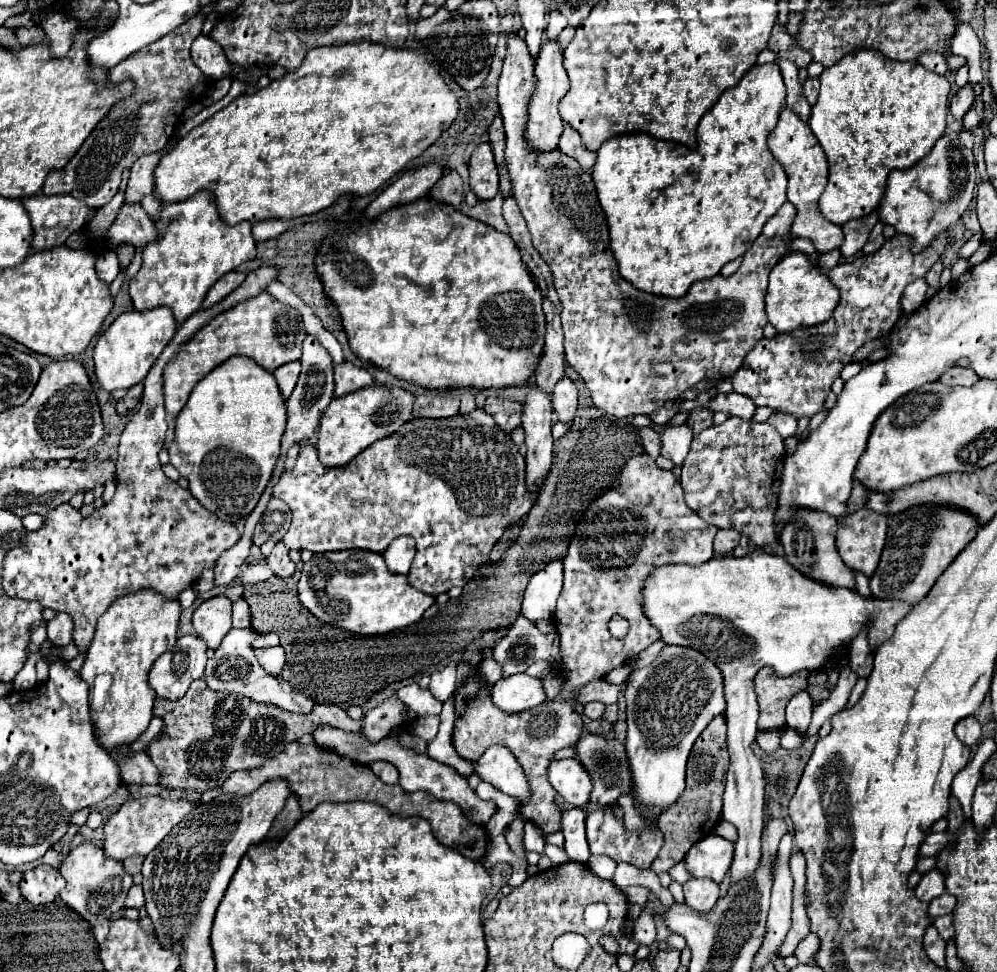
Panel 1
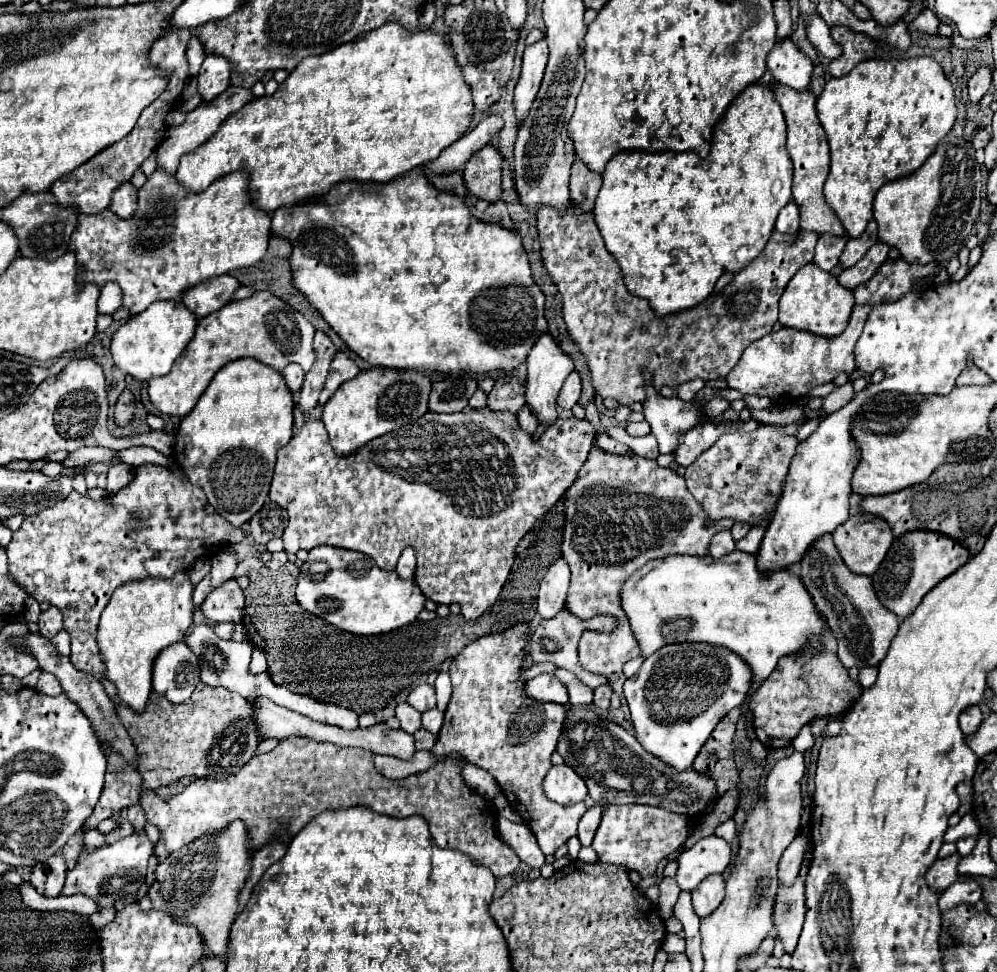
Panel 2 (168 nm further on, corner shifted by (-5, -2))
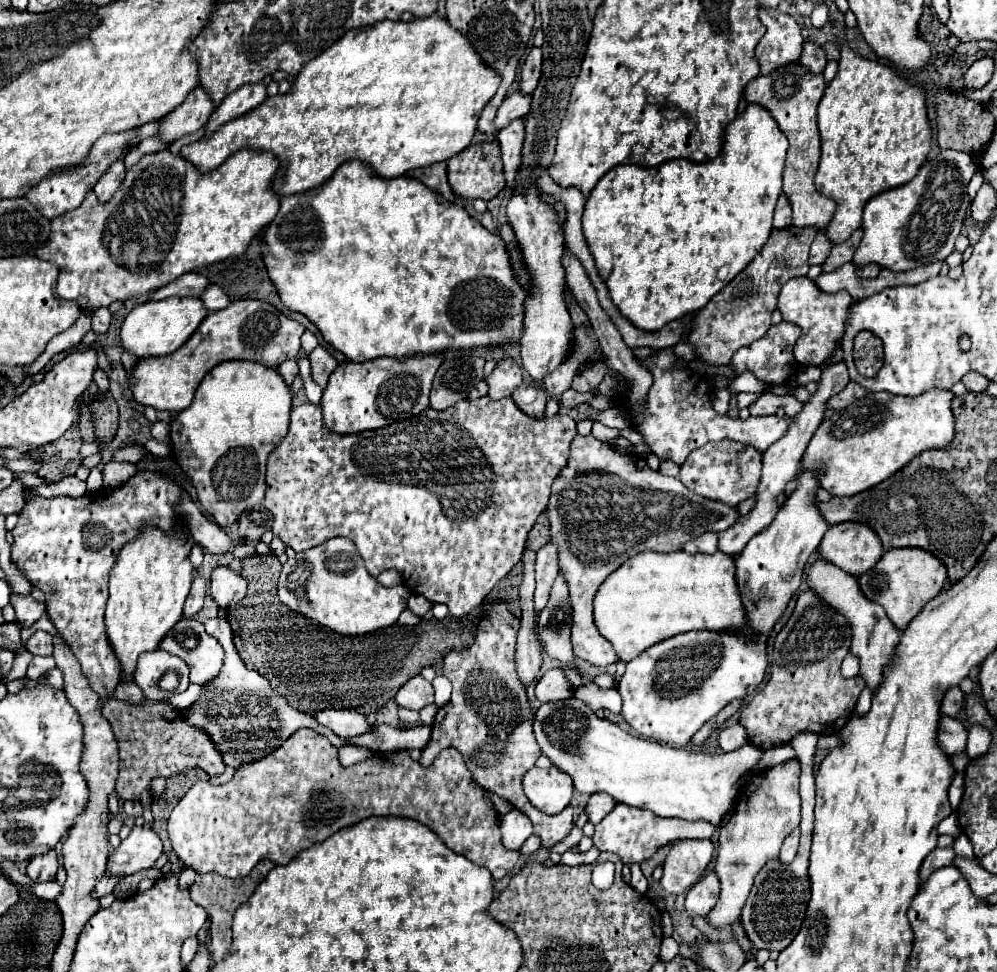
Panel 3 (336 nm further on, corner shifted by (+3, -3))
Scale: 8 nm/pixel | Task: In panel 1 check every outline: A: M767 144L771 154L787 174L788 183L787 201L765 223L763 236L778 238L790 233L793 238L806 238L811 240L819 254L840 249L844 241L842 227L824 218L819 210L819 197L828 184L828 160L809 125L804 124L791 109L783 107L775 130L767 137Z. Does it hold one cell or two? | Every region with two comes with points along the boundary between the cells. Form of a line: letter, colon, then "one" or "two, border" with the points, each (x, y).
A: two, border (787, 201), (795, 209), (790, 232)

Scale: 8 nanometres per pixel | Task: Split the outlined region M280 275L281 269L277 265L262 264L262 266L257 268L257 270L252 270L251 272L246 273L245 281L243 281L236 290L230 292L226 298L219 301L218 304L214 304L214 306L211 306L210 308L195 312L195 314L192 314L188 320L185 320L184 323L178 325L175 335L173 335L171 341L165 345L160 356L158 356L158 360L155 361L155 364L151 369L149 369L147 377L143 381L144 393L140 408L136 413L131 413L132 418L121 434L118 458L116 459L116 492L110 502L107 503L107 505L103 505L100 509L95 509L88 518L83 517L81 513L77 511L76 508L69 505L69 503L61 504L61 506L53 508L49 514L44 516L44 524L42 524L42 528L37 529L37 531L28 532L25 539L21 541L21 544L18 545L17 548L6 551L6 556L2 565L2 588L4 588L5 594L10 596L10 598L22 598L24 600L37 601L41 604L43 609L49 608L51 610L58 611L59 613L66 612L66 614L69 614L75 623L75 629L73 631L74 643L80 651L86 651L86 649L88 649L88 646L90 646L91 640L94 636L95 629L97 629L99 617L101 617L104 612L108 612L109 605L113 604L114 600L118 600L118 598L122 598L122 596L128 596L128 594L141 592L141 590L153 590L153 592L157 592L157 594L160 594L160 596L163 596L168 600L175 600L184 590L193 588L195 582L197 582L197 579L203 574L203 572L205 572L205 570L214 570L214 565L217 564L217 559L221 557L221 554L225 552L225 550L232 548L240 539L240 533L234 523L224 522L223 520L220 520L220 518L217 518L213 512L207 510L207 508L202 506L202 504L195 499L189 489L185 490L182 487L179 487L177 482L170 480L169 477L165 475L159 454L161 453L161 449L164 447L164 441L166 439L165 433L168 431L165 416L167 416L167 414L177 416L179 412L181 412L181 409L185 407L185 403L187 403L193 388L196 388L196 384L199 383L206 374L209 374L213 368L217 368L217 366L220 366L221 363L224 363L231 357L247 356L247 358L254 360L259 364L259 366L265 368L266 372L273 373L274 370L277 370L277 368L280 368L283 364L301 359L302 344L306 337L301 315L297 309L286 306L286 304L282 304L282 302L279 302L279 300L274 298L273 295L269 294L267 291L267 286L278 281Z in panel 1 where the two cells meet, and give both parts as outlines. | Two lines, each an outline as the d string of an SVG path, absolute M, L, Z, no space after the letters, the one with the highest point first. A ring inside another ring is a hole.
M262 264L257 270L246 273L245 281L218 304L195 312L188 320L178 325L175 335L149 369L143 381L144 393L140 408L136 413L131 413L132 418L121 434L116 459L116 492L110 502L100 509L95 509L88 518L83 517L69 503L61 504L44 516L42 528L28 532L17 548L6 551L2 565L2 588L5 594L10 598L37 601L43 609L49 608L69 614L75 623L74 643L80 651L88 649L99 617L108 612L109 605L113 604L114 600L141 590L153 590L168 600L175 600L184 590L193 588L205 570L214 570L221 554L232 548L240 539L240 533L234 523L217 518L195 499L189 489L179 487L179 484L170 480L163 471L159 454L164 447L165 433L168 431L163 372L165 366L178 356L181 348L189 343L202 326L209 324L213 317L219 316L222 312L251 300L260 292L267 291L267 286L278 281L280 275L281 269L277 265Z
M268 291L260 292L251 300L241 302L234 308L213 317L209 324L202 326L197 334L185 344L178 356L164 368L164 406L167 414L177 416L196 384L213 368L234 356L247 356L265 368L266 372L300 360L302 344L306 333L297 309L282 304Z

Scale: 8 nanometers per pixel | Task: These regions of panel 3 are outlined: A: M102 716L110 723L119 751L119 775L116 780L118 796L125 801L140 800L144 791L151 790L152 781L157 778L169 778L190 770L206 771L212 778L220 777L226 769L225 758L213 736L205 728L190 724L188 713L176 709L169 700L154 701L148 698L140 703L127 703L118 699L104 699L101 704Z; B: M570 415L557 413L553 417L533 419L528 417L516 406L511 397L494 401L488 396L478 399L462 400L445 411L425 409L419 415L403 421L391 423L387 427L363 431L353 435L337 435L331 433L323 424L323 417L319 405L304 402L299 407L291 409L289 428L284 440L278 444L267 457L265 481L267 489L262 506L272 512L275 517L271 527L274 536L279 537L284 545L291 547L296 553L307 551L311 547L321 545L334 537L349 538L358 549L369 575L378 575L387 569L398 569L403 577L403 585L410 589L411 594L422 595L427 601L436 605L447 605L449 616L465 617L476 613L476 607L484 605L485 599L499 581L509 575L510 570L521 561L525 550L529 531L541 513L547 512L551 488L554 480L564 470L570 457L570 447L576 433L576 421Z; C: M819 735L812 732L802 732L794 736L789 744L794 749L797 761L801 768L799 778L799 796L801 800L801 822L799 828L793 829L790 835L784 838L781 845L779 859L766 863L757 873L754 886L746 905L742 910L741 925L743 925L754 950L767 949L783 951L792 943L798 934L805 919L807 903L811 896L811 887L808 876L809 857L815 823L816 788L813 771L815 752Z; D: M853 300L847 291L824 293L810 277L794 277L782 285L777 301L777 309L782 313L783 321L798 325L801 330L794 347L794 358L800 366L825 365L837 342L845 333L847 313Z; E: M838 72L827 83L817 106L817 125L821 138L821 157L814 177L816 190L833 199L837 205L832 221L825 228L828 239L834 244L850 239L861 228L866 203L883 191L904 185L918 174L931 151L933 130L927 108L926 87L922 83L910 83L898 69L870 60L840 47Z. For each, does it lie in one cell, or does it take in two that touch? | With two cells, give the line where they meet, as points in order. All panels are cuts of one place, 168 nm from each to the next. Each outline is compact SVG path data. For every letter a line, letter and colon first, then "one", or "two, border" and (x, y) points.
A: one
B: one
C: two, border (799, 827), (798, 847), (793, 861), (789, 863), (778, 861)
D: one
E: one

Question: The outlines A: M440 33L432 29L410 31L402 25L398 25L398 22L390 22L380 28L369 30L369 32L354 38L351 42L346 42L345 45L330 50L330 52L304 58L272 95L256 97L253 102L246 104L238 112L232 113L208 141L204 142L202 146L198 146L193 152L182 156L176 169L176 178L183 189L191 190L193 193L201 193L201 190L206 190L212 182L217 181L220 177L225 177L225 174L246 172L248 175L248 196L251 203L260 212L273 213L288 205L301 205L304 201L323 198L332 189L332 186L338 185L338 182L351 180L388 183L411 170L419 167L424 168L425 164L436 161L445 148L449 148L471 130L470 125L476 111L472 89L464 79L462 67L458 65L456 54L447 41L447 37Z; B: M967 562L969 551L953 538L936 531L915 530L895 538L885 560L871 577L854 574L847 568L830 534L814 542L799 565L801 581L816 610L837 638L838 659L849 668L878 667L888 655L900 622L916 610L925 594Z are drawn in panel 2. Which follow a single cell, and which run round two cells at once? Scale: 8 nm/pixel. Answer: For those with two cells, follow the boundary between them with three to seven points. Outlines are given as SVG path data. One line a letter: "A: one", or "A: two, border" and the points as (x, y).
A: one
B: two, border (871, 577), (870, 581), (875, 596), (900, 621)

